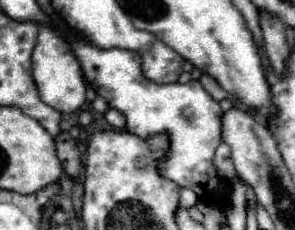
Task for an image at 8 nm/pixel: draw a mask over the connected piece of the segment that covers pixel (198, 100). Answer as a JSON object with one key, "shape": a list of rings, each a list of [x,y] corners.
{"shape":[[[65,34],[65,38],[69,40],[75,56],[79,58],[87,82],[97,90],[99,96],[103,96],[109,102],[111,108],[125,114],[125,118],[127,118],[125,128],[131,134],[141,136],[141,138],[149,138],[149,136],[159,134],[159,132],[169,132],[171,134],[171,150],[169,150],[169,156],[165,158],[165,162],[159,162],[159,172],[165,178],[173,180],[175,184],[191,188],[199,196],[199,200],[215,202],[217,200],[217,184],[221,184],[221,180],[217,176],[217,170],[213,168],[213,154],[215,154],[217,146],[221,144],[221,116],[223,116],[223,110],[221,110],[219,102],[213,100],[201,88],[201,84],[197,80],[191,80],[187,84],[181,84],[181,82],[155,84],[155,82],[147,80],[143,76],[143,72],[141,72],[141,56],[139,56],[139,52],[119,50],[119,48],[101,50],[101,48],[91,46],[83,38],[71,38],[69,34]]]}

